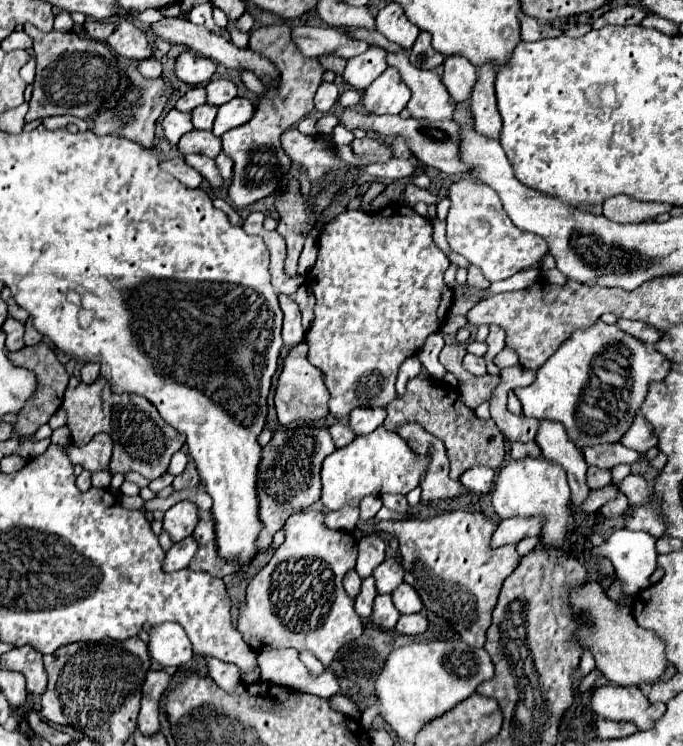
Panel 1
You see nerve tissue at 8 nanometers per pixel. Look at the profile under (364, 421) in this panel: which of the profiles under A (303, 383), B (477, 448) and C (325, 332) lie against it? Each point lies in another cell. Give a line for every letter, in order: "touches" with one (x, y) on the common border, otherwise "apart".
A: apart
B: touches (385, 416)
C: touches (366, 406)

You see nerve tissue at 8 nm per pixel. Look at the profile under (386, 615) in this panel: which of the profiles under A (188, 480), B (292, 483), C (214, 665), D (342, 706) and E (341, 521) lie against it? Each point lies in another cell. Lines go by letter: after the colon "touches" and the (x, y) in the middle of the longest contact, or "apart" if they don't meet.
A: apart
B: apart
C: apart
D: apart
E: apart

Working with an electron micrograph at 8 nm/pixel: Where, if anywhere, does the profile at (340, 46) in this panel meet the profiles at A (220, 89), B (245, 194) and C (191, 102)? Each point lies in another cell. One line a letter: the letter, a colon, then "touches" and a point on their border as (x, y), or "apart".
A: apart
B: touches (299, 48)
C: apart

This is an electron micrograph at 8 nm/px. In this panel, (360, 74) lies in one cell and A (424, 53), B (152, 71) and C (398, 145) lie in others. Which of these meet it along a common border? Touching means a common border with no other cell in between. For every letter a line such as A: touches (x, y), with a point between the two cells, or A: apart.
A: apart
B: apart
C: apart

